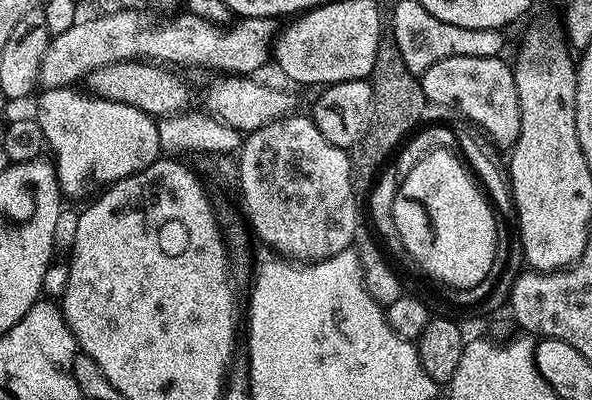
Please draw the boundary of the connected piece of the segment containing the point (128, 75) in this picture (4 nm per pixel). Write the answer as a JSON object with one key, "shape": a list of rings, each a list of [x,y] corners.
{"shape":[[[145,60],[114,62],[94,70],[88,77],[89,90],[97,97],[106,98],[132,107],[161,119],[185,112],[189,106],[190,91],[185,81],[169,68]]]}

